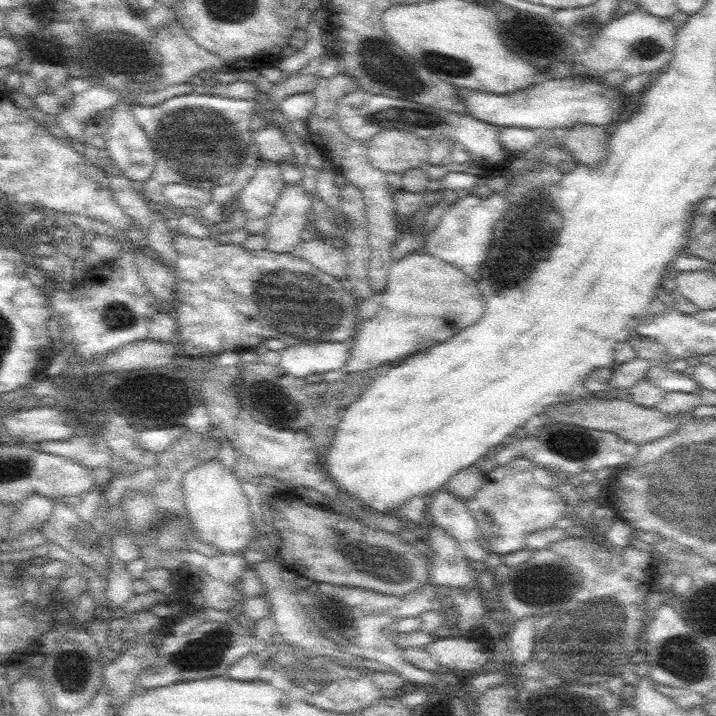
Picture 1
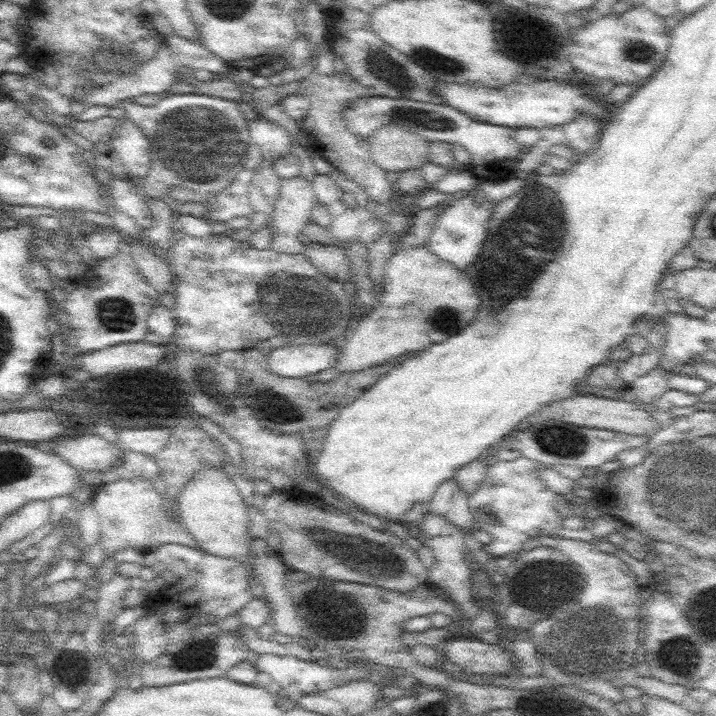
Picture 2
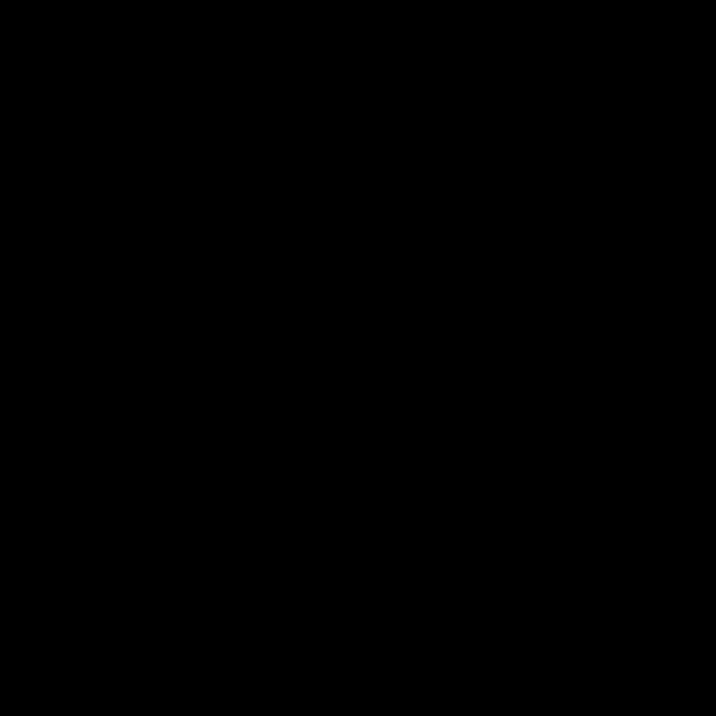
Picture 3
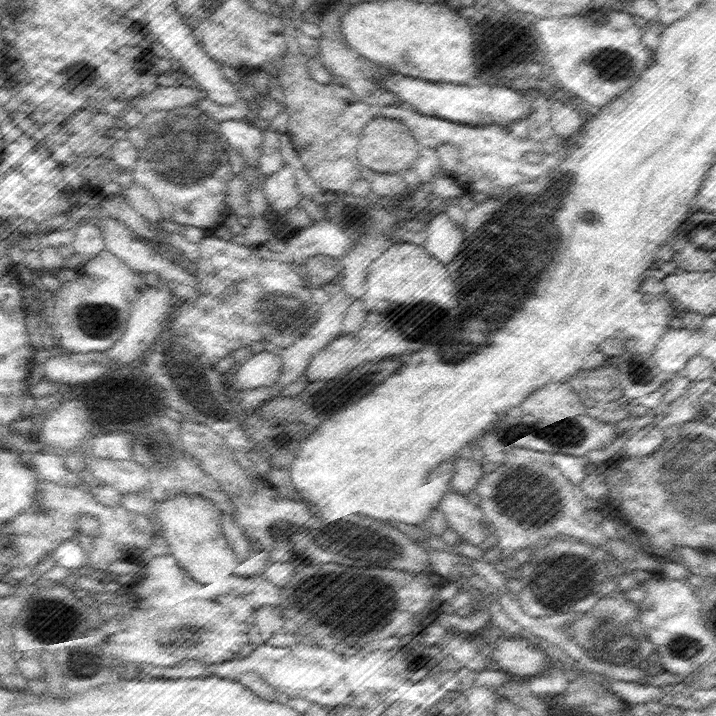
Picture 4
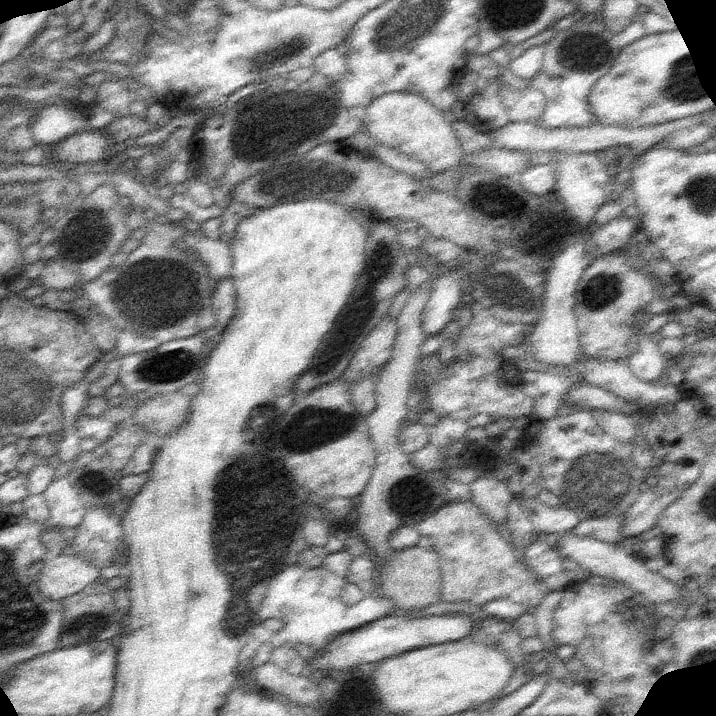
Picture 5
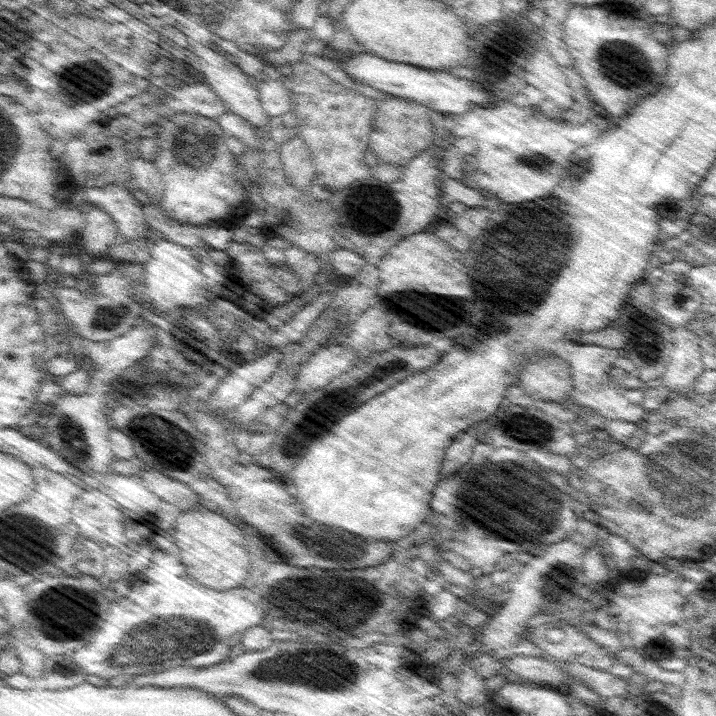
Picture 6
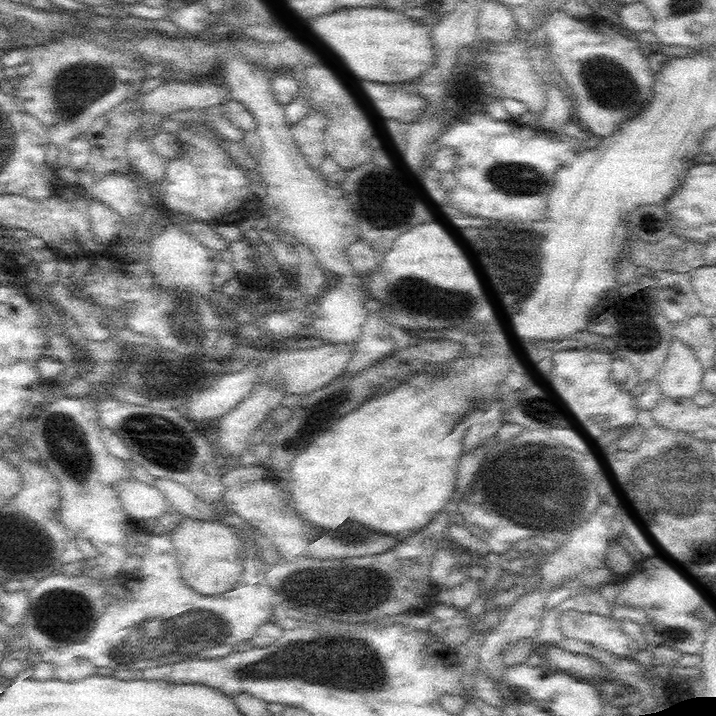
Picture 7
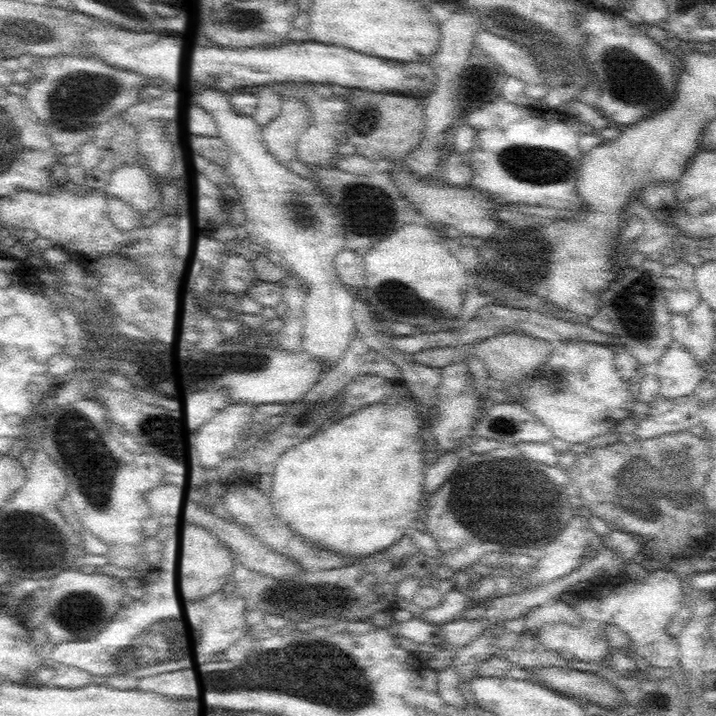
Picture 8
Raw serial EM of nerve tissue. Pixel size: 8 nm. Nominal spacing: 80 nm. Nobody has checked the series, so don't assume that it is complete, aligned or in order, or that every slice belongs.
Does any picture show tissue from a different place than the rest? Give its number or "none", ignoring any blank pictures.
none

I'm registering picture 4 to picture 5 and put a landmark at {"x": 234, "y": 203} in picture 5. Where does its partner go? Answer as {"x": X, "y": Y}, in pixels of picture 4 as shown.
{"x": 419, "y": 546}

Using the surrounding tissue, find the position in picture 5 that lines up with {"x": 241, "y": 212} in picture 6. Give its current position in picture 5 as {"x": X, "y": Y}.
{"x": 526, "y": 441}

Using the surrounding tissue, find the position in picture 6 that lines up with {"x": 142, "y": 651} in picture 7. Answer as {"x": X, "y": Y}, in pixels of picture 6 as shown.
{"x": 129, "y": 659}

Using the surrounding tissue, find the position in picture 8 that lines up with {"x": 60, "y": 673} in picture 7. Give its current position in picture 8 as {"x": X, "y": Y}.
{"x": 59, "y": 681}

